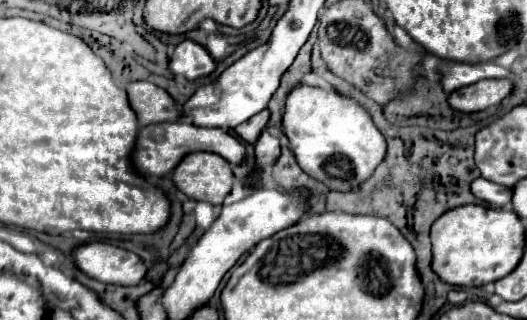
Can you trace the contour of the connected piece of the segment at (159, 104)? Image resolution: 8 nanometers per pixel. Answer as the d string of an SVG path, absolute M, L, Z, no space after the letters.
M146 80L130 82L126 86L126 94L128 102L132 104L138 116L140 126L180 120L180 108L176 106L176 102L170 98L166 90L162 90L152 82Z

